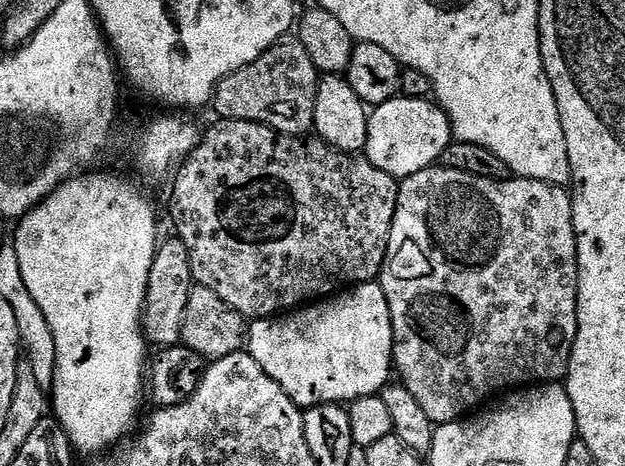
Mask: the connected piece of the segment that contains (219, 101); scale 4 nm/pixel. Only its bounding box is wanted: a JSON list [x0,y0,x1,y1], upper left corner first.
[215,36,319,136]

